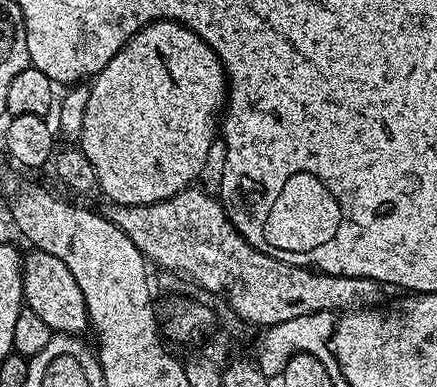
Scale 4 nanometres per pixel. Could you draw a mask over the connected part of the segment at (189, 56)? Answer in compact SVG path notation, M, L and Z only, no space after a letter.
M152 21L146 25L140 33L128 41L127 46L113 59L109 59L106 67L90 82L89 103L85 107L85 123L81 134L81 148L89 163L93 163L93 171L99 180L98 188L103 189L103 193L109 200L115 201L116 206L121 205L152 205L158 201L165 201L169 197L174 197L176 193L183 192L192 184L191 181L203 169L203 164L207 161L207 156L211 153L211 140L216 140L217 125L215 129L215 112L219 109L219 104L223 101L223 81L225 85L225 70L223 62L214 49L208 47L206 41L202 41L192 29L186 29L178 21Z

